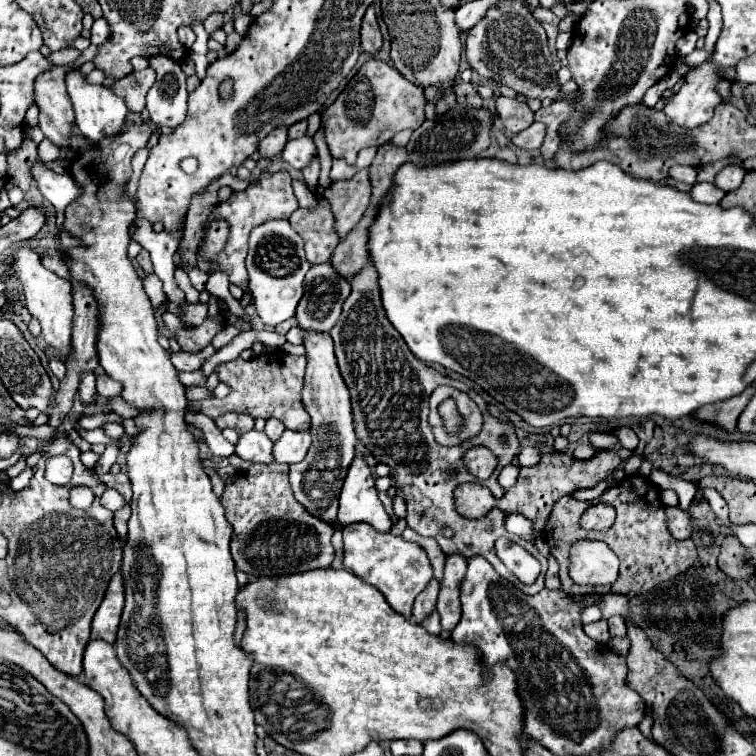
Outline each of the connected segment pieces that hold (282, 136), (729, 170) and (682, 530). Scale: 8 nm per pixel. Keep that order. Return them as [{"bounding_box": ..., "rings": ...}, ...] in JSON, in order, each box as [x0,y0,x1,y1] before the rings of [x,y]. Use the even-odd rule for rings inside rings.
[{"bounding_box":[258,127,288,159],"rings":[[[286,127],[274,129],[270,135],[266,135],[266,137],[260,141],[260,147],[258,147],[260,157],[268,157],[268,159],[270,159],[270,157],[278,155],[278,153],[284,149],[286,141],[288,141],[288,129],[286,129]]]},{"bounding_box":[714,165,746,191],"rings":[[[728,165],[722,171],[718,171],[718,175],[714,177],[714,185],[720,187],[722,191],[732,191],[732,189],[736,189],[742,183],[744,175],[746,175],[746,171],[742,167]]]},{"bounding_box":[666,507,692,539],"rings":[[[666,507],[666,525],[674,539],[688,539],[692,533],[690,517],[680,507]]]}]

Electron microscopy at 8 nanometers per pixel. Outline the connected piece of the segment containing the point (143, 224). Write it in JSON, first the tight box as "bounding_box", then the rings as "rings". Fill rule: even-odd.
{"bounding_box":[130,219,184,313],"rings":[[[134,219],[132,229],[130,229],[130,239],[140,243],[150,253],[150,259],[154,263],[154,273],[164,283],[164,293],[170,299],[170,309],[174,313],[180,313],[178,305],[184,301],[184,293],[176,285],[176,279],[174,279],[174,269],[176,267],[174,267],[174,261],[172,261],[182,237],[184,237],[184,225],[178,231],[166,231],[164,229],[160,233],[156,233],[152,229],[150,221]]]}

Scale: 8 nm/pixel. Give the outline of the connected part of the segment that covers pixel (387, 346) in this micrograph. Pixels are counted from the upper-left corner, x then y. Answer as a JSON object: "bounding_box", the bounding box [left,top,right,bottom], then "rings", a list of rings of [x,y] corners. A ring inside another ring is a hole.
{"bounding_box":[330,263,548,595],"rings":[[[368,263],[364,269],[360,269],[350,279],[352,293],[344,301],[340,321],[332,327],[330,337],[334,341],[334,353],[338,359],[338,367],[342,373],[342,379],[350,391],[352,397],[352,415],[354,415],[354,429],[362,445],[372,453],[376,463],[384,463],[390,467],[390,477],[394,479],[396,495],[400,495],[406,501],[408,507],[408,527],[412,527],[422,537],[432,537],[438,541],[444,555],[464,555],[466,559],[474,555],[482,555],[492,563],[496,573],[516,585],[526,595],[536,595],[544,589],[544,573],[548,569],[548,559],[530,543],[526,541],[528,553],[532,553],[542,563],[542,575],[536,579],[534,585],[522,585],[508,569],[506,565],[496,557],[494,541],[498,537],[510,537],[510,533],[504,529],[506,513],[502,509],[492,509],[488,515],[480,519],[466,519],[456,511],[454,505],[454,489],[462,483],[482,483],[486,485],[496,497],[502,497],[506,491],[498,485],[498,473],[502,467],[510,465],[512,459],[520,451],[520,443],[516,437],[516,429],[510,423],[504,423],[488,413],[486,401],[472,391],[462,381],[454,381],[450,377],[440,375],[436,369],[422,363],[404,343],[400,333],[392,327],[392,323],[386,319],[384,307],[380,303],[380,287],[378,287],[378,273],[372,263]],[[438,385],[452,385],[468,393],[476,405],[480,407],[484,415],[484,429],[478,437],[464,441],[458,447],[442,447],[434,441],[432,429],[428,425],[428,397]],[[500,435],[506,435],[506,443],[500,441]],[[472,447],[488,447],[498,457],[498,467],[492,473],[490,479],[478,481],[474,475],[468,473],[468,469],[462,463],[462,457]],[[446,467],[456,467],[458,475],[454,479],[448,479],[444,475]],[[450,527],[454,531],[452,539],[446,539],[442,535],[442,529]]]}

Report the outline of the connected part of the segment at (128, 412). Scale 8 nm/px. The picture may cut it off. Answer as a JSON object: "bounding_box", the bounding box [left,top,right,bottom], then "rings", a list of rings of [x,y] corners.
{"bounding_box":[98,397,140,419],"rings":[[[98,397],[98,403],[100,405],[112,405],[112,409],[118,413],[118,415],[122,415],[124,419],[136,419],[136,415],[140,413],[138,409],[132,409],[132,405],[128,405],[128,403],[124,403],[124,399],[122,397],[114,397],[114,399],[106,399],[106,397]]]}

